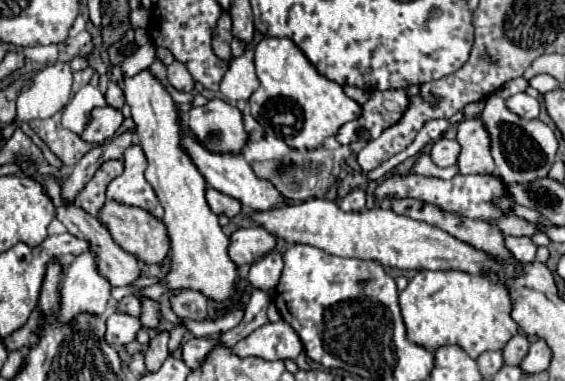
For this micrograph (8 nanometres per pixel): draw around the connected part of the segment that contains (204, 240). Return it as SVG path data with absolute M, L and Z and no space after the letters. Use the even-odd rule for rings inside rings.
M150 69L136 73L134 77L124 77L126 105L130 107L130 117L136 125L136 141L144 149L148 159L146 181L152 185L156 197L164 207L164 225L170 237L172 267L164 283L152 287L134 289L126 287L126 295L138 295L146 299L160 299L166 289L196 289L210 299L228 301L234 295L234 283L238 279L236 265L228 259L228 235L222 233L218 217L210 211L204 191L206 181L192 163L190 155L182 149L182 121L180 109L166 91L166 85L158 81Z

